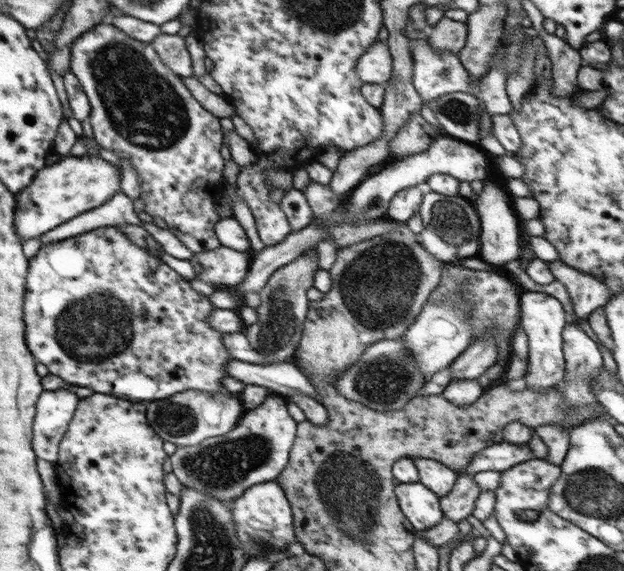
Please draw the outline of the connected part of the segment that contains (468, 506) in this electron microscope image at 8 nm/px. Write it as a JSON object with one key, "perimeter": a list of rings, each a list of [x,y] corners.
{"perimeter":[[[460,474],[452,490],[439,498],[443,516],[452,522],[462,522],[473,514],[476,497],[481,493],[472,475]]]}

